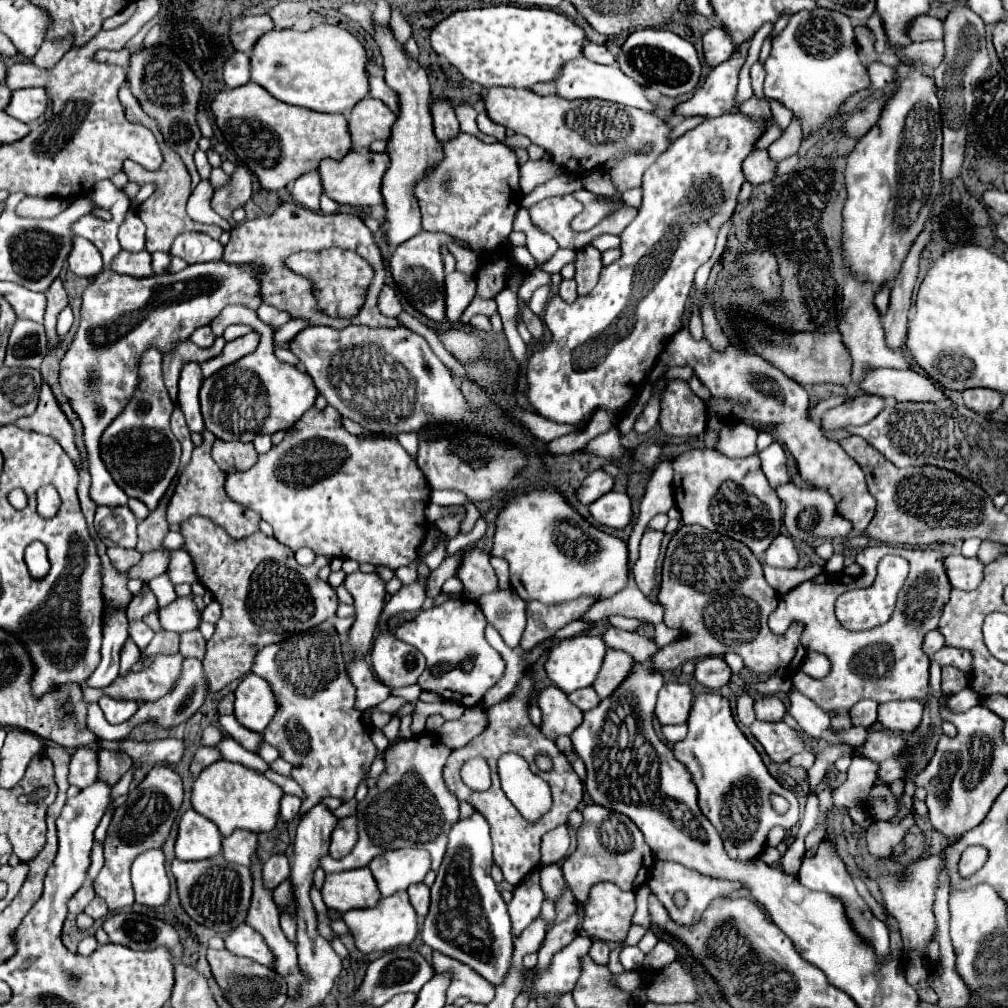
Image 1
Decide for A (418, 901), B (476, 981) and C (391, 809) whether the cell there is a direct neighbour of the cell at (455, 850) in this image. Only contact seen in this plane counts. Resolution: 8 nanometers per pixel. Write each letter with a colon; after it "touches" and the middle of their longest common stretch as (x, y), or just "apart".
A: touches (429, 902)
B: touches (466, 965)
C: touches (447, 843)

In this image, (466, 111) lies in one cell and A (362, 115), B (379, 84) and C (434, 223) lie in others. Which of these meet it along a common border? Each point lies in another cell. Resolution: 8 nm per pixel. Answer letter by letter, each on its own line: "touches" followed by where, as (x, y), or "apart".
A: apart
B: apart
C: touches (477, 137)

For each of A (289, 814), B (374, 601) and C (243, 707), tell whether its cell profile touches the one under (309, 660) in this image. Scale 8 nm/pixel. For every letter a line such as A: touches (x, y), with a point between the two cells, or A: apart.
A: touches (299, 807)
B: touches (342, 653)
C: touches (272, 693)

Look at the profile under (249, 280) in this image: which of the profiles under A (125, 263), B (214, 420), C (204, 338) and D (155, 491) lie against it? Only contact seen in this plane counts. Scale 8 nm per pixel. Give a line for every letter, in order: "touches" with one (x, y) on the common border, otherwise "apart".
A: touches (129, 275)
B: touches (229, 304)
C: touches (197, 328)
D: touches (116, 416)

